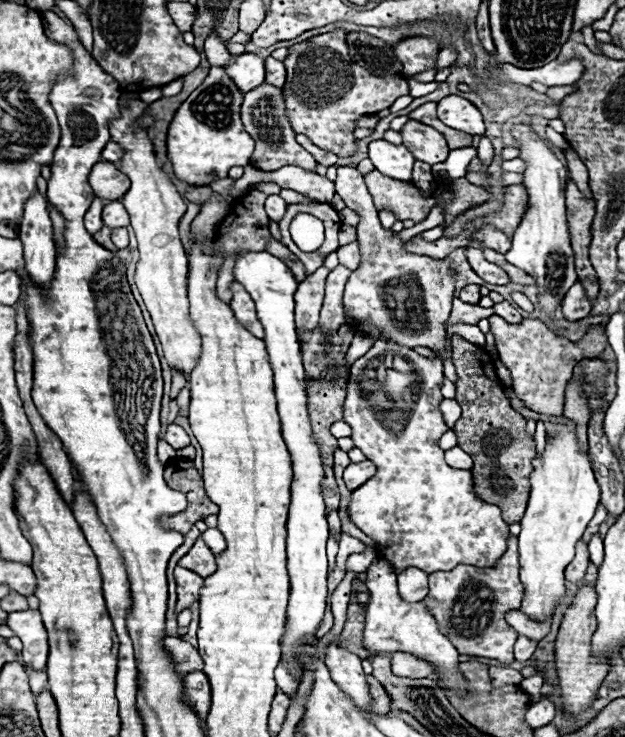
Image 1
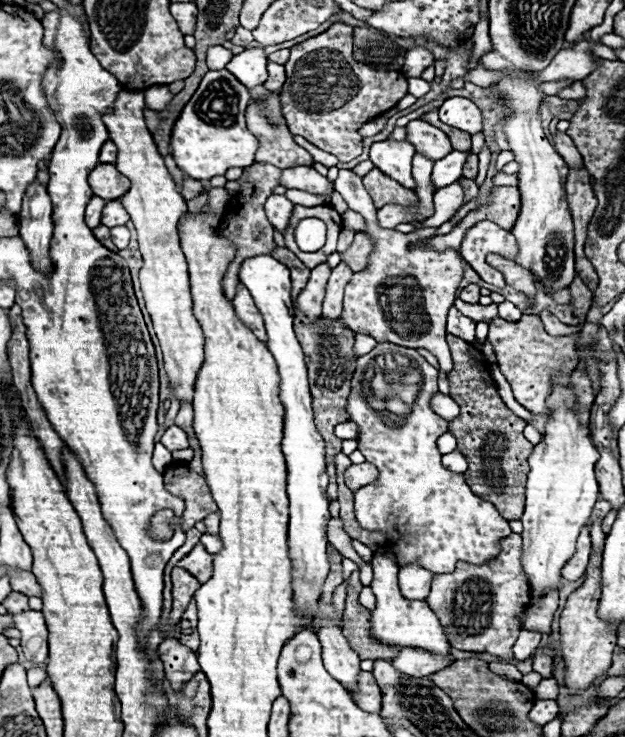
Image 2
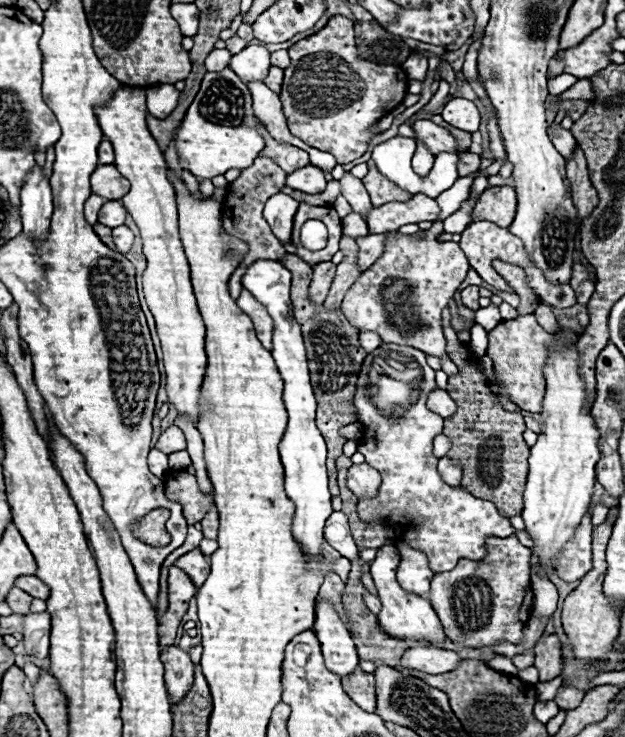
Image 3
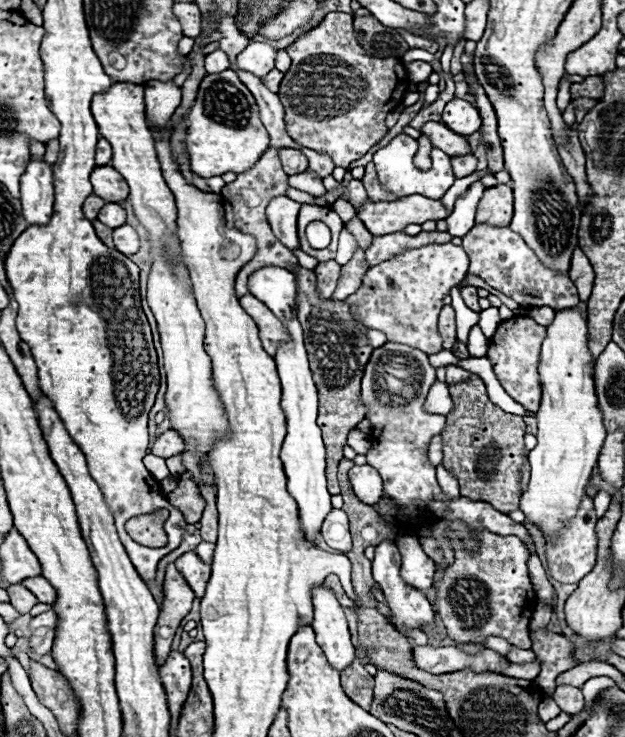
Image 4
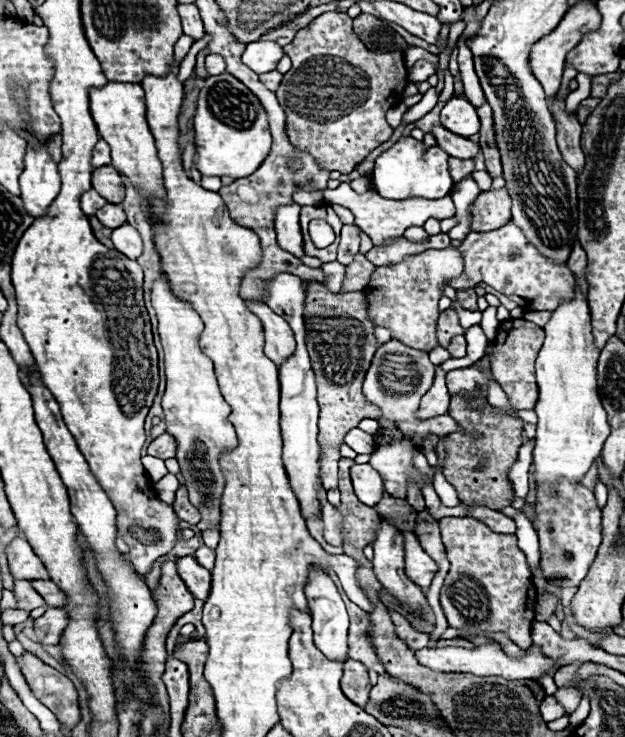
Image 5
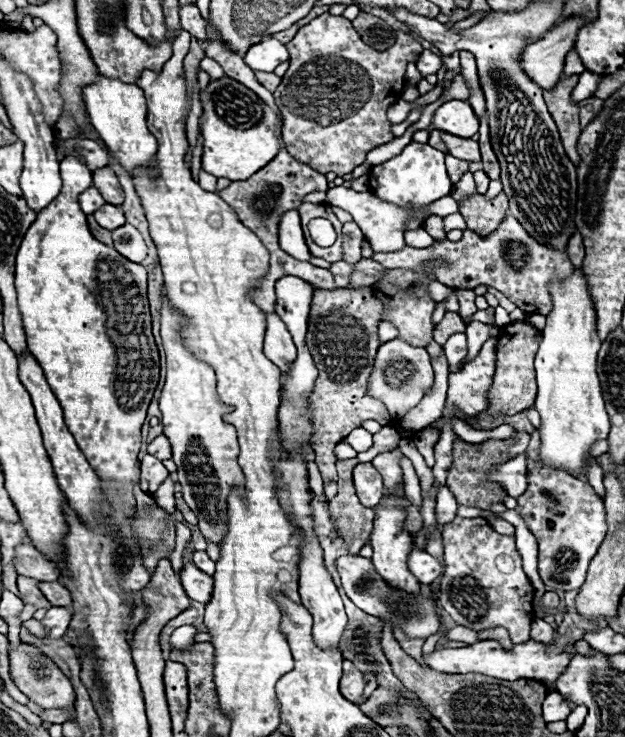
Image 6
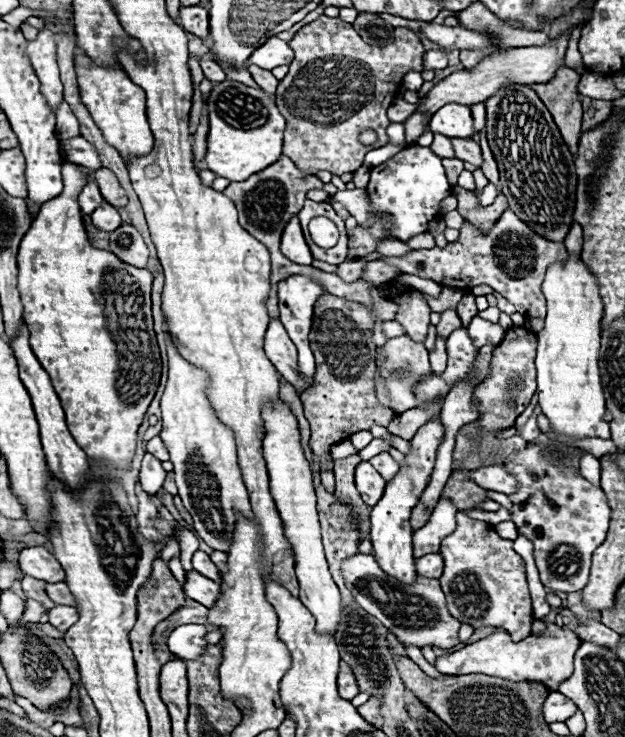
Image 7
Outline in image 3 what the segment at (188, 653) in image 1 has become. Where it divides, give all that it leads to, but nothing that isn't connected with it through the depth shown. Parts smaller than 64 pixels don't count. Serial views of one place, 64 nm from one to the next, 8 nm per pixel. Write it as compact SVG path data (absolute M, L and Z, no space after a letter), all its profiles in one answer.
M168 646L166 650L162 650L160 660L164 662L164 680L166 680L166 688L168 694L174 700L180 700L186 690L192 684L194 678L194 662L190 660L190 654L178 646Z

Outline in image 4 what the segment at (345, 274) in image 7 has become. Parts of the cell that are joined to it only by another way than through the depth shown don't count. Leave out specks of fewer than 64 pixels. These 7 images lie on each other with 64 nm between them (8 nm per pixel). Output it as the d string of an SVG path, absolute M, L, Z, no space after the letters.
M334 260L328 262L320 262L316 268L316 286L318 286L318 294L322 294L322 298L330 298L334 292L334 286L338 282L338 274L340 274L340 264L336 264Z

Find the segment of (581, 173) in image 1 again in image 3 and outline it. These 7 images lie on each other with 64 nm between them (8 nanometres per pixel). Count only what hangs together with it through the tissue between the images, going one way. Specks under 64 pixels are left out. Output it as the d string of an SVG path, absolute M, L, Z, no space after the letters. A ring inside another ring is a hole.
M552 123L549 129L551 129L549 130L550 140L554 142L556 150L558 150L564 158L572 158L574 152L576 152L576 140L570 130L564 130L559 123ZM560 130L564 130L564 132L560 132Z

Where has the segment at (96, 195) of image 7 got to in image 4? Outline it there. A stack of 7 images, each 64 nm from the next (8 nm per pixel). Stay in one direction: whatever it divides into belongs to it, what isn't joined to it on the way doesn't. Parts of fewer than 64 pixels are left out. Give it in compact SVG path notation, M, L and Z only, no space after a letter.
M90 194L90 196L84 200L84 214L86 214L86 218L88 218L90 222L92 222L92 220L96 220L98 210L100 210L104 204L106 204L106 200L98 198L96 194Z

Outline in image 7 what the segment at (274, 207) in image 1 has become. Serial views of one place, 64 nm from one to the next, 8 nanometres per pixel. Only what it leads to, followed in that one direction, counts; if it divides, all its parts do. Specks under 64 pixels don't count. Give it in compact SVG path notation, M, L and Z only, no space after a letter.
M298 216L290 218L290 222L286 222L286 226L284 226L284 232L282 232L282 252L292 262L312 264L312 254L308 250L306 240L304 240Z

